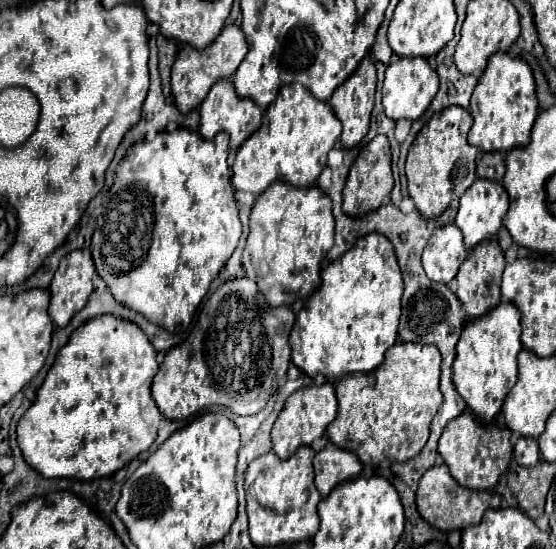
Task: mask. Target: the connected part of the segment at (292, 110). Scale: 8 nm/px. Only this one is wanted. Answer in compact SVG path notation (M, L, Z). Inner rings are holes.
M298 83L280 89L276 101L266 109L264 121L248 141L238 149L230 185L234 191L260 195L272 183L288 183L294 187L316 185L318 175L326 167L326 155L340 137L340 121L328 103L316 101L308 89Z

